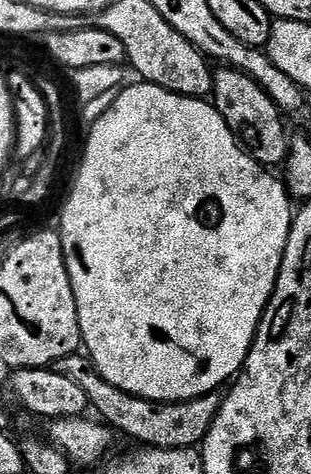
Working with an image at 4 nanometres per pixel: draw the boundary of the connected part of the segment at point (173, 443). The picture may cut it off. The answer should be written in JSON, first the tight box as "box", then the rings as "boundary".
{"box":[53,352,223,450],"boundary":[[[79,352],[57,360],[53,369],[61,372],[61,376],[69,376],[73,384],[81,387],[81,392],[85,392],[88,403],[94,409],[95,406],[99,409],[98,417],[110,426],[112,431],[119,433],[120,430],[125,437],[139,442],[135,444],[142,444],[147,448],[189,450],[198,447],[205,440],[223,403],[223,394],[219,392],[184,402],[154,402],[141,396],[133,396],[129,392],[121,392],[121,388],[113,388],[113,384],[109,384],[109,380],[105,380],[105,376],[97,372],[90,358]]]}

